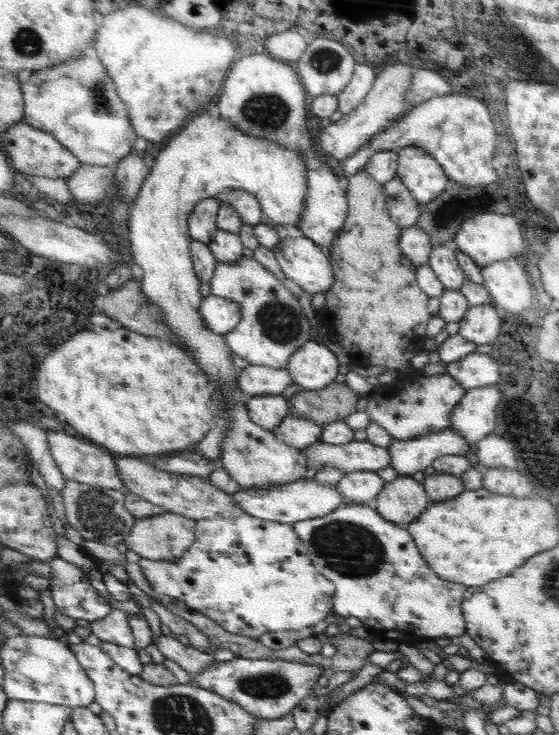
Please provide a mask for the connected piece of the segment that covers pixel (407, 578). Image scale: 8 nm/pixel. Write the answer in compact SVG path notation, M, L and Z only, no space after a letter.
M343 504L335 512L315 518L315 520L303 520L293 524L295 532L307 546L307 554L315 562L315 568L335 582L337 594L335 594L335 614L347 618L355 616L361 620L363 626L373 628L375 632L393 632L393 636L403 634L415 634L419 638L461 638L467 634L467 616L463 612L463 602L469 586L449 582L445 578L439 578L435 570L431 570L431 564L421 554L415 536L405 530L399 524L393 524L385 516L379 514L377 508L369 508L365 504L351 506Z

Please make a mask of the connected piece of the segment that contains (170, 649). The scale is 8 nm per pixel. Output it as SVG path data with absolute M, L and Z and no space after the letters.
M161 634L159 638L153 638L151 642L153 642L151 646L155 646L163 654L163 658L177 662L189 676L203 672L207 666L211 666L215 662L215 654L197 650L191 644L185 646L183 642L179 642L177 638L171 638L171 636Z

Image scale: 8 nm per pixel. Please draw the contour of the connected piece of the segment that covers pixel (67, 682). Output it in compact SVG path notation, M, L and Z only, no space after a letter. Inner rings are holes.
M13 636L3 640L3 666L5 666L5 692L11 700L23 702L43 702L57 704L67 708L87 708L97 702L95 682L79 664L79 656L71 650L71 646L45 636Z

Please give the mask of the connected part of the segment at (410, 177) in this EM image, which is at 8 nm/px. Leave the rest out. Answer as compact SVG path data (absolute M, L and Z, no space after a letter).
M403 148L399 150L399 156L401 162L397 178L411 188L419 204L429 204L449 186L451 178L445 172L443 164L439 164L439 160L435 160L435 156L431 156L431 152L425 148Z

